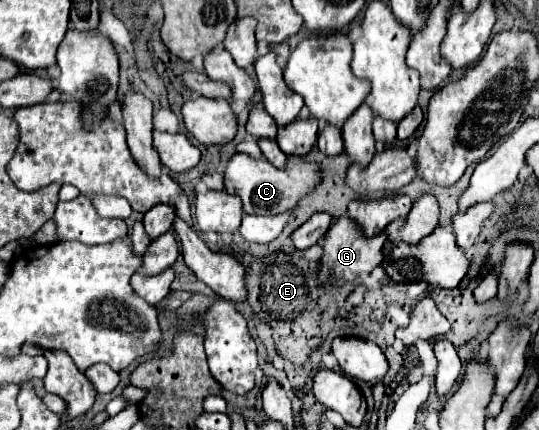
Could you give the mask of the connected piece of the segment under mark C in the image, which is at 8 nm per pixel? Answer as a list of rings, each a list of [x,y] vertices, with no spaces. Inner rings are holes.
[[[236,153],[228,159],[224,171],[224,191],[238,195],[244,203],[244,213],[252,215],[278,215],[292,209],[320,179],[314,163],[304,163],[300,157],[288,157],[286,169],[276,169],[268,159],[252,159],[244,153]]]

